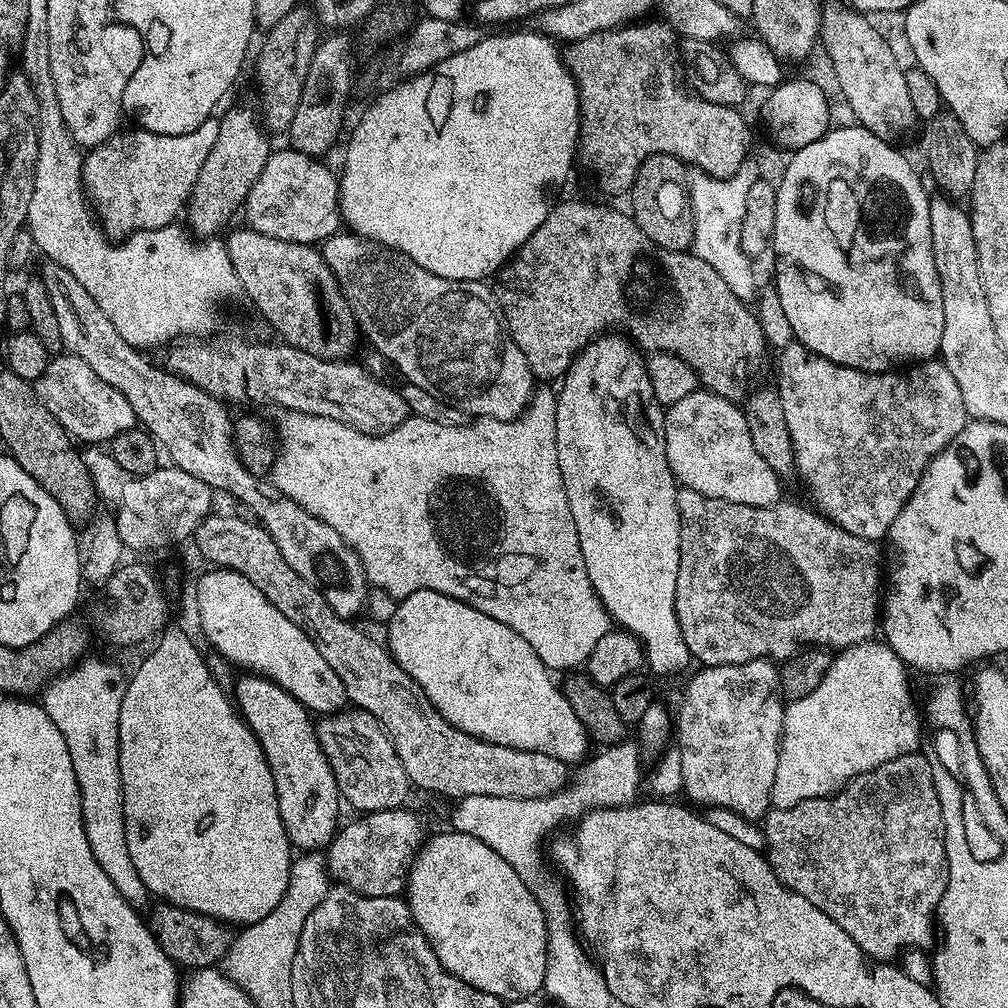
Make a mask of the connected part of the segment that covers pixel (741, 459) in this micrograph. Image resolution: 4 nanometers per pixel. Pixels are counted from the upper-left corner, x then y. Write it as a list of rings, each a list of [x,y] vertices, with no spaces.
[[[707,390],[686,394],[681,401],[667,405],[664,441],[668,465],[677,485],[698,490],[706,498],[738,502],[742,506],[768,508],[781,503],[781,478],[758,454],[739,403]]]

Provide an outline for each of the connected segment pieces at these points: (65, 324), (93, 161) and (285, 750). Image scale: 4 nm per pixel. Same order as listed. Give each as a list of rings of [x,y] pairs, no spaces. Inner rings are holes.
[[[48,262],[45,265],[42,283],[50,298],[50,304],[54,306],[54,314],[58,314],[58,330],[62,330],[64,348],[71,355],[82,358],[82,362],[86,362],[86,366],[90,366],[90,370],[94,370],[94,374],[98,374],[98,378],[102,378],[102,382],[114,386],[114,390],[118,390],[118,394],[122,394],[122,398],[126,398],[126,402],[130,402],[137,421],[163,449],[167,459],[168,456],[172,459],[169,461],[175,467],[186,470],[186,474],[194,474],[194,478],[202,478],[202,482],[209,484],[213,490],[220,491],[221,488],[222,491],[229,492],[234,498],[233,501],[250,506],[250,510],[254,510],[260,527],[268,531],[270,538],[274,538],[278,550],[282,550],[282,558],[286,558],[289,566],[298,570],[298,574],[302,574],[302,578],[306,578],[306,582],[315,584],[319,588],[321,594],[326,598],[330,610],[334,610],[334,614],[338,614],[343,620],[352,620],[359,612],[363,613],[368,603],[370,585],[358,554],[344,541],[342,534],[338,534],[338,530],[334,530],[334,526],[326,526],[326,522],[322,522],[318,518],[314,518],[314,514],[302,510],[302,506],[298,506],[298,502],[286,498],[286,494],[282,494],[282,490],[278,490],[271,479],[250,474],[250,470],[246,470],[246,466],[242,466],[242,458],[236,452],[236,444],[232,440],[234,420],[231,415],[228,417],[228,412],[224,409],[227,408],[225,401],[194,386],[181,376],[175,376],[159,363],[151,364],[144,357],[147,355],[141,349],[126,342],[126,338],[122,338],[122,334],[118,334],[118,330],[114,328],[114,322],[110,322],[110,318],[106,318],[106,314],[102,314],[102,306],[98,306],[98,302],[94,302],[94,298],[90,298],[86,286],[82,286],[82,282],[78,282],[78,278],[74,278],[74,274],[70,274],[70,270],[66,270],[55,262]]]
[[[209,118],[203,120],[194,131],[177,136],[143,130],[120,130],[105,144],[91,149],[84,156],[84,190],[94,205],[94,211],[105,233],[112,238],[127,238],[133,232],[154,230],[173,223],[177,219],[176,215],[185,211],[188,197],[191,196],[192,187],[198,178],[198,170],[202,170],[206,154],[210,154],[210,149],[214,147],[219,129],[219,119]]]
[[[244,674],[236,684],[234,703],[243,716],[250,730],[258,738],[264,751],[266,762],[270,766],[270,774],[274,778],[274,786],[278,794],[278,810],[282,814],[284,829],[288,835],[288,843],[296,850],[324,850],[331,844],[333,836],[338,831],[336,819],[340,816],[342,800],[340,791],[336,788],[336,779],[328,760],[324,757],[322,746],[316,737],[316,724],[308,709],[291,696],[282,686],[268,680],[265,676]]]

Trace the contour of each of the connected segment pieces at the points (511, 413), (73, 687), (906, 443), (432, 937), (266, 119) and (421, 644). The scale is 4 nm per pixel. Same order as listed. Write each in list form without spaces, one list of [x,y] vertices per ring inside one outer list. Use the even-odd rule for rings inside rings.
[[[337,234],[328,237],[327,240],[323,241],[322,251],[326,266],[330,266],[330,270],[340,287],[340,293],[346,298],[346,302],[354,314],[357,329],[362,333],[363,339],[365,336],[376,347],[373,349],[383,356],[391,367],[393,364],[405,376],[403,379],[407,383],[420,386],[423,390],[429,391],[430,394],[436,395],[438,399],[444,400],[445,403],[461,408],[462,411],[468,412],[469,417],[479,418],[485,416],[486,418],[498,418],[499,420],[515,420],[516,417],[521,416],[532,399],[534,377],[530,366],[526,362],[526,358],[522,354],[522,350],[518,350],[514,338],[509,334],[506,325],[504,325],[504,317],[500,315],[495,291],[487,283],[478,280],[438,278],[438,274],[430,274],[430,270],[426,270],[422,266],[418,266],[418,262],[406,258],[406,254],[402,254],[393,248],[387,248],[385,244],[368,240],[365,236],[357,236],[355,234],[344,235]]]
[[[81,659],[68,671],[47,681],[42,703],[54,726],[62,730],[66,746],[70,746],[70,758],[74,762],[74,774],[82,794],[86,842],[90,842],[90,850],[94,850],[98,866],[102,866],[102,870],[110,874],[110,882],[118,886],[118,894],[122,894],[133,908],[140,910],[150,900],[150,893],[142,878],[138,878],[138,869],[130,859],[130,846],[126,846],[118,766],[118,714],[122,710],[126,672],[108,660],[88,659]]]
[[[789,342],[780,352],[778,391],[782,398],[782,410],[786,410],[786,426],[790,426],[790,442],[794,442],[796,470],[799,479],[804,479],[804,484],[808,487],[809,494],[812,495],[813,502],[811,501],[811,503],[842,530],[846,530],[858,538],[877,542],[883,541],[887,537],[890,526],[894,526],[894,518],[898,518],[898,514],[902,514],[902,506],[906,506],[906,502],[914,494],[929,462],[964,429],[970,419],[962,402],[962,390],[958,390],[958,382],[954,379],[954,374],[950,374],[950,370],[944,363],[936,358],[917,363],[907,370],[863,372],[861,368],[835,364],[830,358],[824,358],[811,352],[806,346]]]
[[[455,830],[447,831],[440,832],[437,836],[429,835],[425,839],[412,862],[412,869],[408,871],[406,899],[414,922],[430,942],[440,965],[452,976],[457,976],[462,982],[466,982],[486,994],[494,994],[502,1002],[527,1000],[535,997],[543,989],[546,966],[548,965],[548,923],[544,920],[542,906],[536,901],[535,891],[529,888],[526,882],[522,882],[518,870],[514,870],[514,866],[510,866],[510,862],[506,862],[506,858],[502,858],[502,854],[490,850],[490,846],[486,846],[486,842],[478,842],[478,838],[474,838],[470,834],[462,834]]]
[[[297,6],[290,10],[290,14],[286,14],[286,18],[282,18],[282,22],[278,22],[273,28],[267,29],[263,35],[264,45],[261,46],[260,57],[256,60],[256,80],[260,83],[260,100],[264,103],[264,112],[262,108],[262,123],[269,133],[275,134],[275,132],[280,132],[280,134],[284,134],[287,133],[289,126],[294,122],[294,114],[298,114],[298,102],[302,102],[302,90],[306,86],[306,74],[310,74],[310,58],[314,58],[316,45],[322,39],[322,25],[317,20],[316,13],[312,11],[311,7],[304,6],[303,8],[303,6]]]
[[[414,590],[414,594],[403,597],[397,603],[394,618],[390,618],[386,632],[388,632],[386,647],[398,662],[398,666],[402,666],[402,670],[406,670],[406,674],[410,674],[410,678],[414,678],[414,682],[418,682],[418,686],[422,686],[426,698],[430,698],[430,702],[438,710],[438,714],[442,714],[442,718],[446,718],[446,722],[450,722],[458,730],[479,740],[494,742],[498,746],[510,746],[514,750],[534,750],[538,754],[550,754],[550,758],[558,758],[563,764],[569,766],[575,765],[575,760],[583,761],[585,759],[583,756],[587,754],[588,744],[590,745],[588,729],[584,727],[578,714],[574,714],[570,702],[563,694],[561,685],[557,681],[556,684],[552,681],[553,673],[544,665],[542,658],[538,658],[538,654],[534,654],[534,646],[530,646],[530,642],[526,642],[526,638],[522,638],[522,634],[514,634],[514,630],[510,630],[510,626],[498,622],[498,618],[490,618],[490,614],[482,614],[482,610],[478,610],[458,598],[450,598],[438,590]]]

